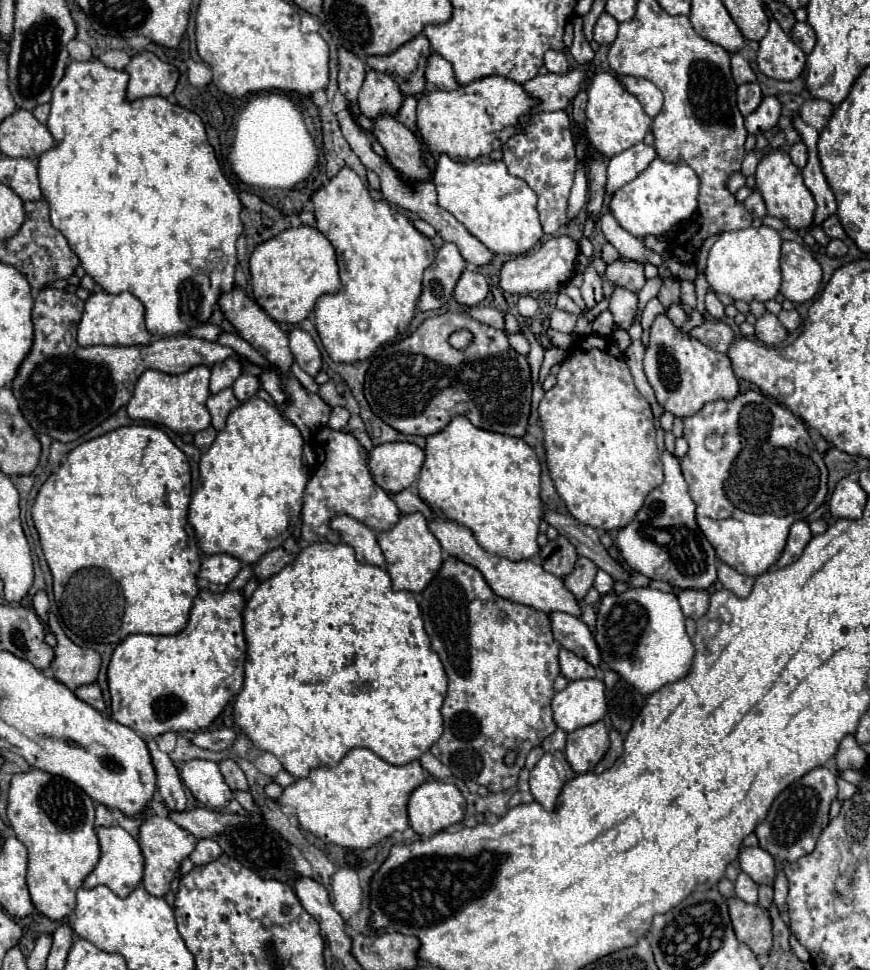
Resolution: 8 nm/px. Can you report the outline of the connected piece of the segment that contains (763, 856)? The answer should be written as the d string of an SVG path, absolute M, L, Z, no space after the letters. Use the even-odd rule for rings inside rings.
M743 847L739 855L741 869L755 881L755 883L765 883L773 885L775 879L775 861L773 857L763 851L761 847Z

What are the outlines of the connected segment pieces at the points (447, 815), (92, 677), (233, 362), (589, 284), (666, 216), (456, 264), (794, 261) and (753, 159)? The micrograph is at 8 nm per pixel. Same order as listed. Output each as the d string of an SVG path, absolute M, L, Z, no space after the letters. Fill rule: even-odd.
M429 779L411 793L407 809L415 833L431 837L463 821L465 797L455 785Z
M49 615L49 627L57 637L57 645L53 649L55 659L51 661L51 669L55 679L75 691L81 685L89 685L97 681L97 673L101 667L101 655L93 649L83 649L75 645L61 629L55 615Z
M225 359L211 367L211 393L219 393L221 389L227 389L235 383L235 379L243 373L243 361L241 359Z
M589 265L583 271L583 285L581 285L581 295L585 301L585 307L593 307L603 299L603 289L601 289L601 277L595 271L593 265Z
M653 159L653 163L633 181L615 191L609 209L615 215L617 223L635 237L645 235L667 235L667 241L673 239L671 229L697 211L697 195L699 195L699 177L687 163L677 161L669 163L663 159Z
M445 243L435 261L425 269L423 275L423 291L417 299L419 311L435 311L441 309L453 295L453 287L463 273L467 261L461 257L459 249L453 243Z
M783 241L781 247L781 293L793 303L811 301L821 287L821 267L813 255L795 241Z
M749 151L747 155L745 155L745 159L743 159L743 165L741 165L741 173L745 175L745 177L751 177L753 173L755 173L755 167L757 167L757 155L755 155L755 151Z

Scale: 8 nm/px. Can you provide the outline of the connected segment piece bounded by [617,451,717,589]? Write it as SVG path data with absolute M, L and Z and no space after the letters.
M663 451L661 463L665 473L663 483L645 497L637 517L627 527L619 529L617 547L625 563L649 579L667 581L677 589L709 589L717 579L715 549L695 521L695 503L687 493L679 457Z

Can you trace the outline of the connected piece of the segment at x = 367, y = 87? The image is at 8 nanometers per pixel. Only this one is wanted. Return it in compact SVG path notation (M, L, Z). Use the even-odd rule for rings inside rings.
M369 71L365 83L359 91L359 109L369 119L375 119L381 113L397 113L403 103L397 83L379 71Z

